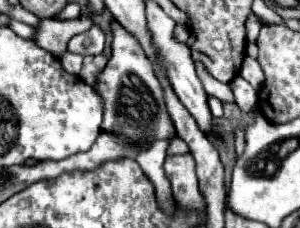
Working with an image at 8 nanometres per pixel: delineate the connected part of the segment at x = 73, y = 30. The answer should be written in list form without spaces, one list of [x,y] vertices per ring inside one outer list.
[[[80,16],[74,20],[42,20],[42,24],[38,26],[38,34],[36,34],[36,42],[48,50],[50,54],[54,54],[56,58],[60,58],[62,54],[66,54],[66,44],[72,36],[88,30],[92,26],[92,20],[88,16]]]

